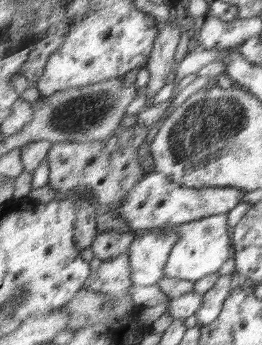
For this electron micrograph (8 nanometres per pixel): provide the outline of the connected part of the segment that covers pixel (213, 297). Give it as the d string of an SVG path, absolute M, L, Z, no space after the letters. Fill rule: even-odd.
M233 274L222 276L218 283L205 295L205 303L196 314L198 322L203 325L210 325L215 322L223 312L227 299L233 291Z

